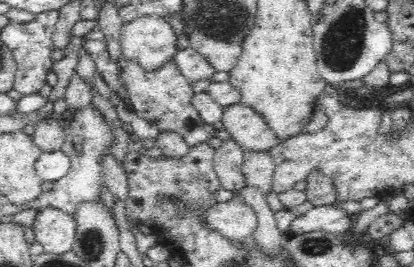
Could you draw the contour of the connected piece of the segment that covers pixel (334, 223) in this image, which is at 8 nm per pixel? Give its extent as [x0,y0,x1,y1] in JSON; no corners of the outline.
[288,205,354,236]

